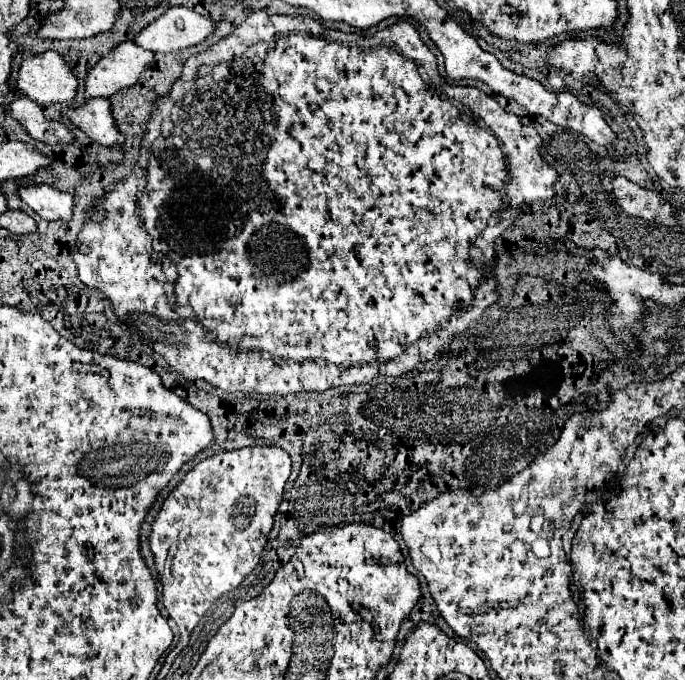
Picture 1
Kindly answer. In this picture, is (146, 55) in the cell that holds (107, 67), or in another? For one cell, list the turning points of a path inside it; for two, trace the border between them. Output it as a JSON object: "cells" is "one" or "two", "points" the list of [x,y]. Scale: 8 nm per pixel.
{"cells":"one","points":[[111,65]]}

